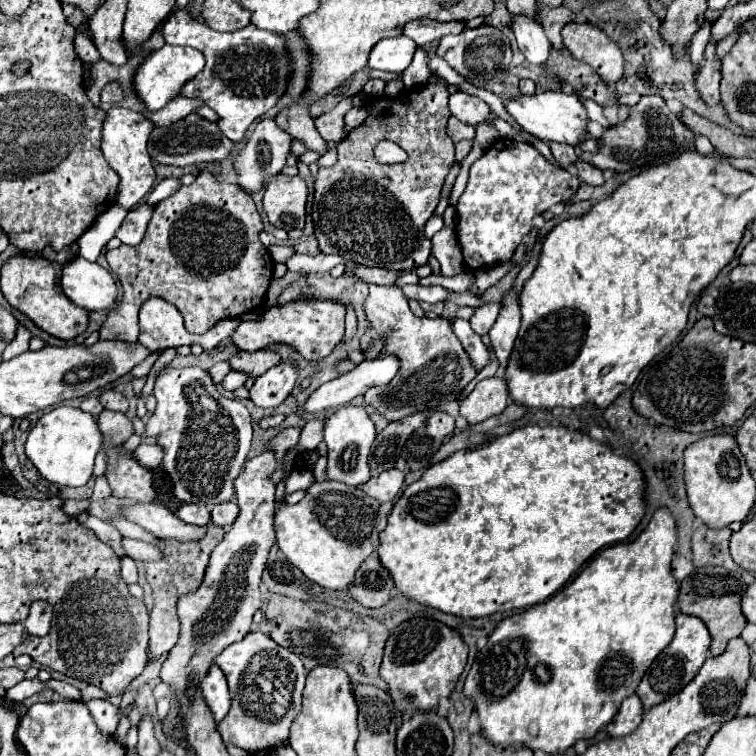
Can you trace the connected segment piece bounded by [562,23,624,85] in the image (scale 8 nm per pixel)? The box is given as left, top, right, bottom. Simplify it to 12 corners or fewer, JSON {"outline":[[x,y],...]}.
{"outline":[[588,23],[562,29],[564,47],[608,85],[622,79],[614,41]]}

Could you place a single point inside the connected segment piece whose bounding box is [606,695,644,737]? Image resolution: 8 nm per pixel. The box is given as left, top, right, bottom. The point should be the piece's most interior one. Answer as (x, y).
(630, 714)

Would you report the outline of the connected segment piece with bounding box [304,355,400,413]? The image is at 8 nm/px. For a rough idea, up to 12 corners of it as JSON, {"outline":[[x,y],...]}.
{"outline":[[396,355],[362,361],[316,389],[304,409],[348,405],[400,371]]}

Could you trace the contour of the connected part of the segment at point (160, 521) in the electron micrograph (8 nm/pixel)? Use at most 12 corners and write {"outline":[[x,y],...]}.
{"outline":[[160,503],[124,509],[128,521],[156,537],[192,543],[204,527],[188,525]]}

